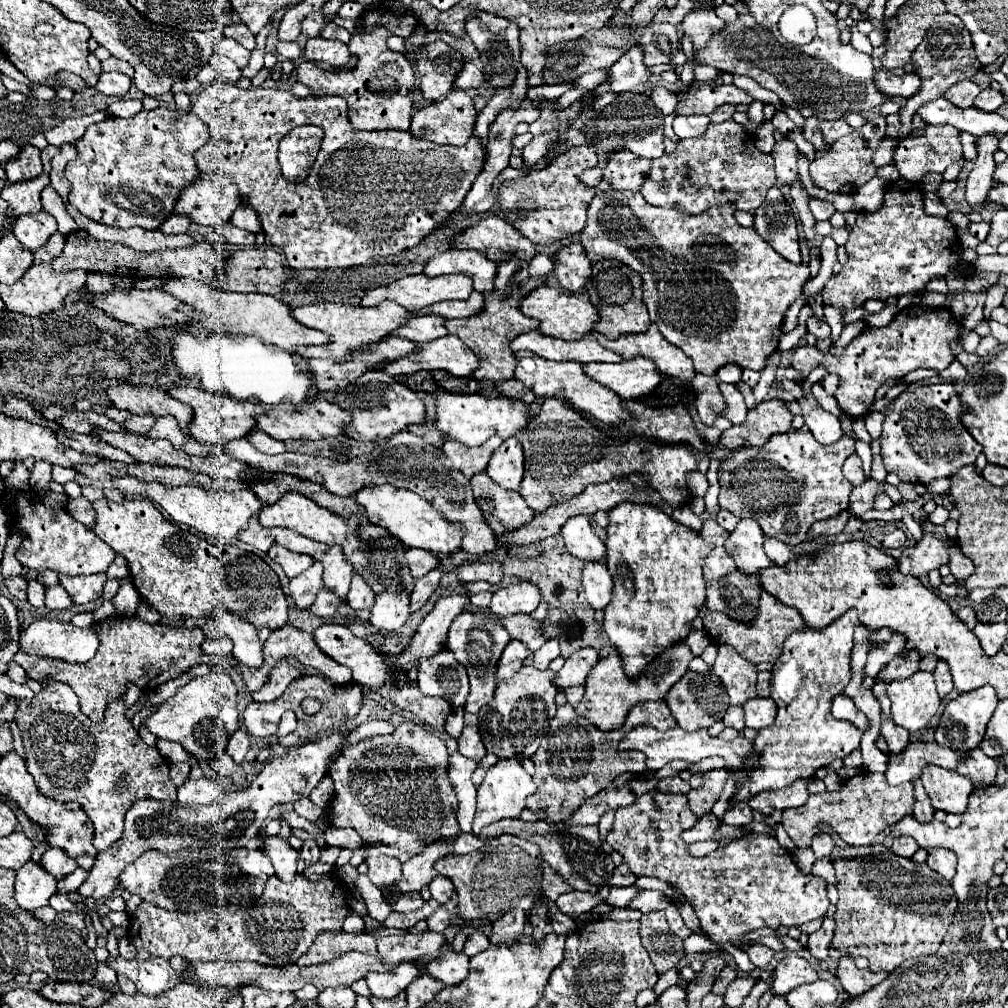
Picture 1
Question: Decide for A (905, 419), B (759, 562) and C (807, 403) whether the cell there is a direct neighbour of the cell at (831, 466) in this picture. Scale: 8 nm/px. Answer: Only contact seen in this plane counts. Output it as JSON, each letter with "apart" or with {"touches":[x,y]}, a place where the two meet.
{"A":"apart","B":{"touches":[755,523]},"C":{"touches":[818,440]}}

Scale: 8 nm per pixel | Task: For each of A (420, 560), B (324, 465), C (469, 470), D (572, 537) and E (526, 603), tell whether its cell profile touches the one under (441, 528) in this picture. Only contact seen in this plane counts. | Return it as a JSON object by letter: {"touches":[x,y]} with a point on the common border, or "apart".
{"A":{"touches":[421,548]},"B":{"touches":[422,498]},"C":"apart","D":"apart","E":"apart"}

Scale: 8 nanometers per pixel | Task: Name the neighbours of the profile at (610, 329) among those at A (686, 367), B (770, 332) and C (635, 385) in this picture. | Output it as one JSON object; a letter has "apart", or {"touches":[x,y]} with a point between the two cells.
{"A":{"touches":[623,334]},"B":{"touches":[641,286]},"C":"apart"}

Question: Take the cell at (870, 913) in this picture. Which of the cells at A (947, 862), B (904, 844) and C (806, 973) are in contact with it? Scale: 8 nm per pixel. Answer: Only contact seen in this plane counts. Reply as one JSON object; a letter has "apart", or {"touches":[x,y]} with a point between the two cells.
{"A":{"touches":[937,872]},"B":{"touches":[899,854]},"C":"apart"}

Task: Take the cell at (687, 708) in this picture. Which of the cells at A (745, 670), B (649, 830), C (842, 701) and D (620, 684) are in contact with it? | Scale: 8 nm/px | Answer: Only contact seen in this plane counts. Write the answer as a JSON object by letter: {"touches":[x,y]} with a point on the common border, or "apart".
{"A":{"touches":[722,684]},"B":"apart","C":"apart","D":{"touches":[675,682]}}

